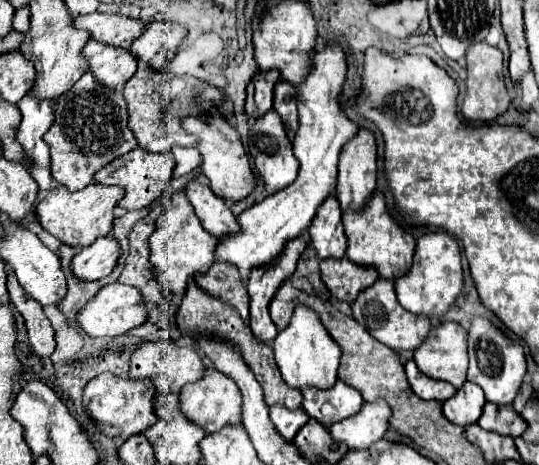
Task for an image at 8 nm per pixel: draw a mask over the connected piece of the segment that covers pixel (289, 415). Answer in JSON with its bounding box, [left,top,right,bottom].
[270,404,308,442]

